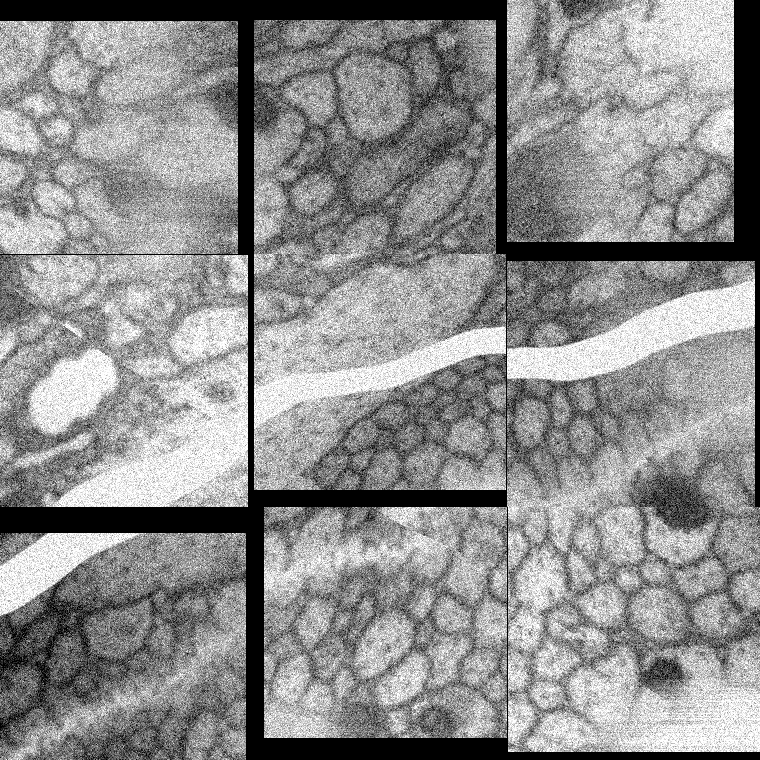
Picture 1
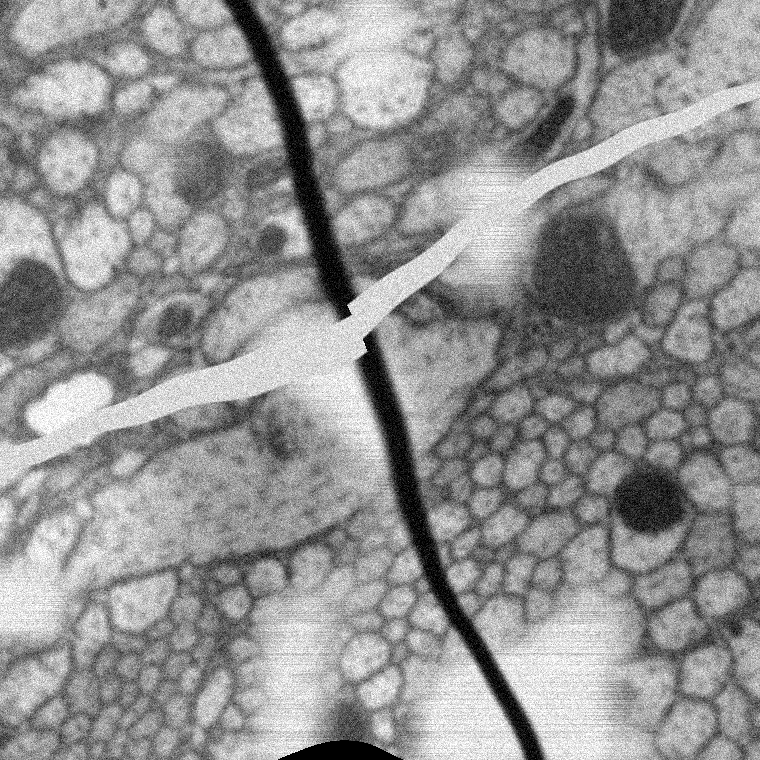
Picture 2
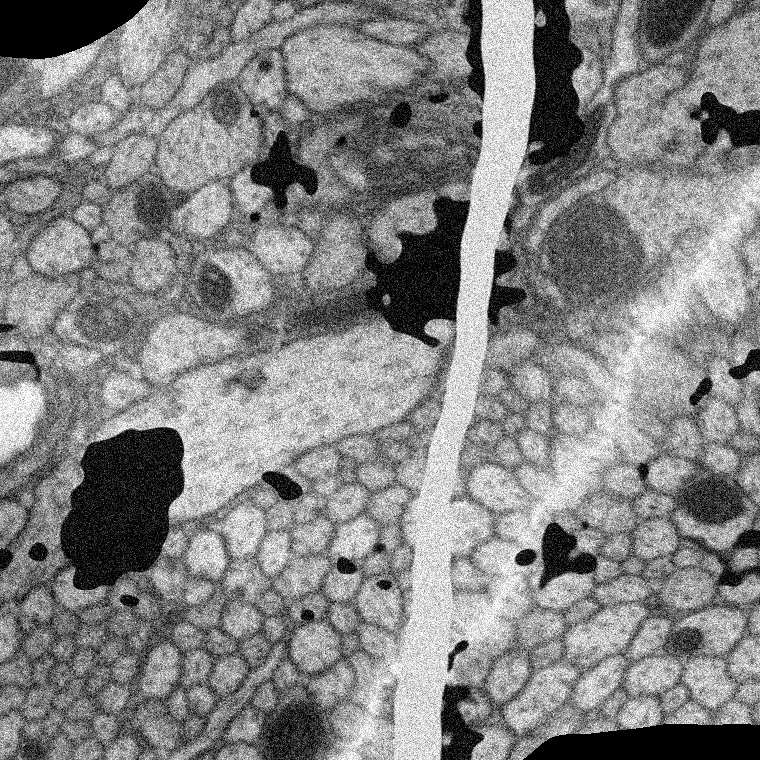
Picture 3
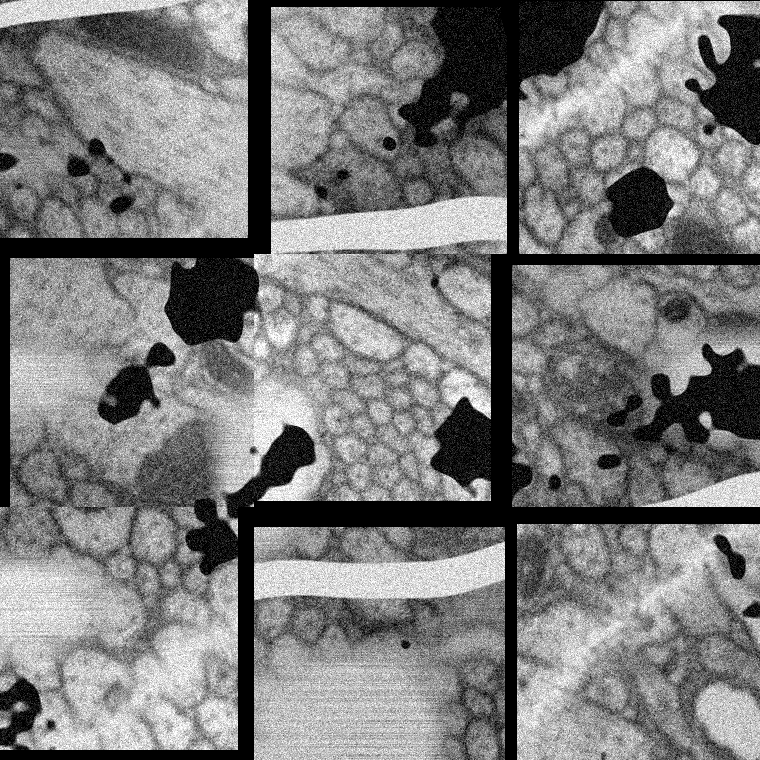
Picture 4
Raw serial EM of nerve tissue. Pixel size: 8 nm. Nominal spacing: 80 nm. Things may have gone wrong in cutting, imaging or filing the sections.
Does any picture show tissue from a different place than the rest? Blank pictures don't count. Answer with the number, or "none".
none

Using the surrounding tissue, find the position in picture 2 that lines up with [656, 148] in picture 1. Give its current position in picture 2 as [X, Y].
[690, 237]

